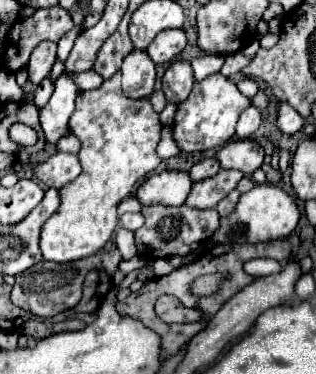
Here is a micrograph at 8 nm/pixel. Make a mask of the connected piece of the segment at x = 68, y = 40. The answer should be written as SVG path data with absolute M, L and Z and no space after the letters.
M74 26L74 30L66 32L66 34L60 38L60 42L58 42L58 60L60 60L60 62L66 62L70 50L72 50L72 46L74 46L74 40L76 40L76 36L78 36L80 32L82 32L82 28L80 28L80 26Z

